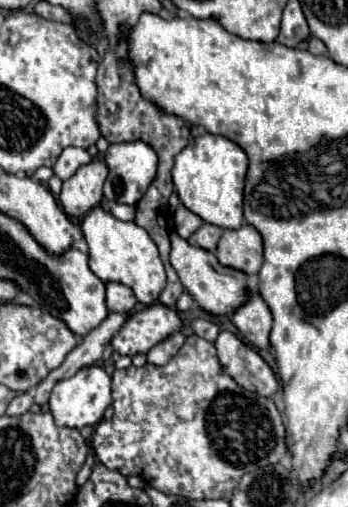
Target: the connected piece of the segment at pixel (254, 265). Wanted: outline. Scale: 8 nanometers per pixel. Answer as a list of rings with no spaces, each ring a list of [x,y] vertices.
[[[248,223],[240,229],[224,229],[216,257],[226,267],[240,269],[246,275],[256,275],[262,265],[262,237]]]

